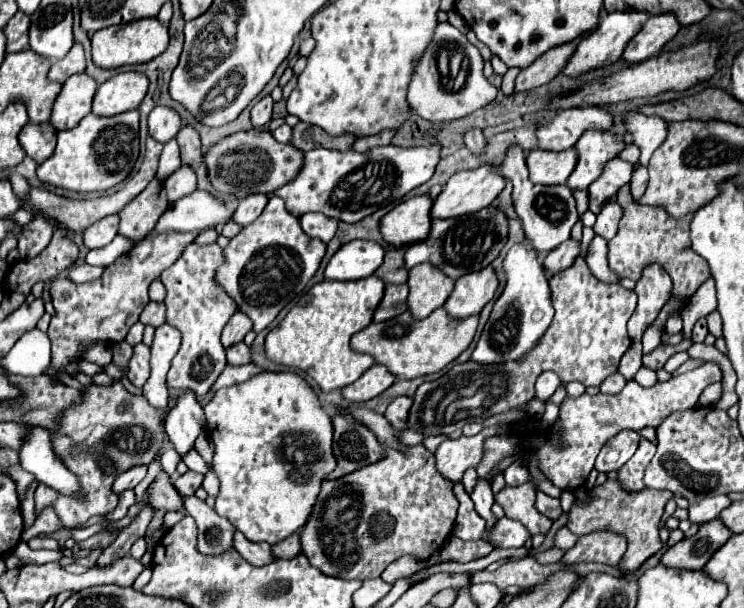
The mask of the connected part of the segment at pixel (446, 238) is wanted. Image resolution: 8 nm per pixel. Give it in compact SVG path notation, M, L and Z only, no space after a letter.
M493 207L481 209L479 213L473 213L473 215L463 215L453 219L433 219L427 241L415 243L407 249L405 265L407 269L411 269L427 261L437 269L441 269L451 279L459 279L461 275L487 267L501 253L501 249L507 243L507 237L509 237L507 215Z

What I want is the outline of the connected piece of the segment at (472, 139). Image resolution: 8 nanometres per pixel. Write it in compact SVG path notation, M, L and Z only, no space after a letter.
M469 129L469 131L465 133L465 145L467 145L467 149L471 149L473 153L481 153L481 151L485 149L485 137L483 137L483 133L477 131L477 129Z

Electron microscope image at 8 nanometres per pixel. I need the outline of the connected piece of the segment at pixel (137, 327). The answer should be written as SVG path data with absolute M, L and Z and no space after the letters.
M138 321L129 330L125 341L129 343L132 347L142 342L144 332L144 325Z

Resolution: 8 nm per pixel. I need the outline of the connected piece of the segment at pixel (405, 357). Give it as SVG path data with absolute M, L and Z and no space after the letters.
M441 307L425 319L413 319L409 311L389 319L387 323L371 323L351 339L351 347L359 353L373 355L377 363L385 365L399 379L415 379L431 373L439 373L451 361L455 361L473 341L479 315L467 319L451 319Z

